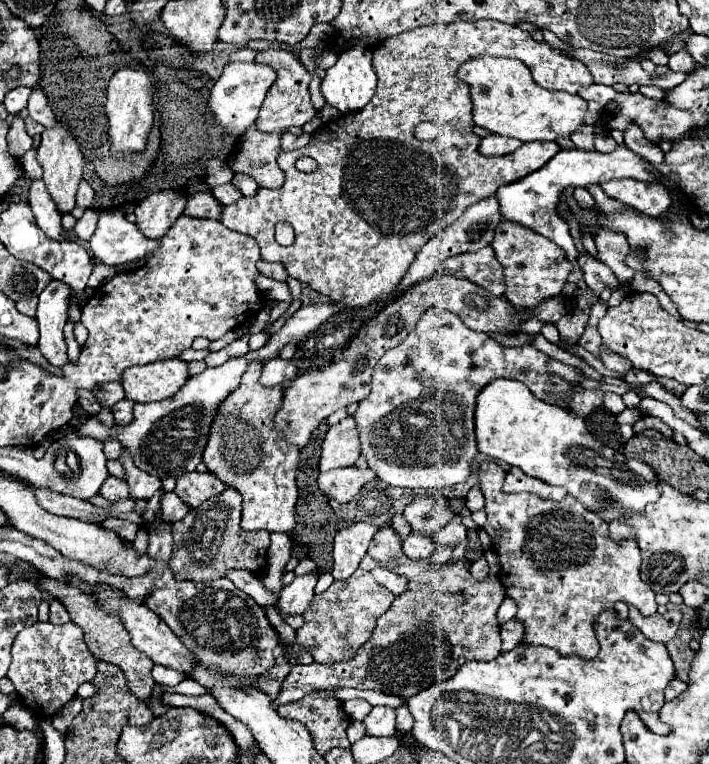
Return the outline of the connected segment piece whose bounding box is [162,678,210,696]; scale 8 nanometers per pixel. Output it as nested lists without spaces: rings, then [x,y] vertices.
[[[185,678],[177,686],[162,686],[162,690],[168,693],[178,693],[187,696],[200,696],[210,693],[206,688],[200,686],[198,682],[190,678]]]

